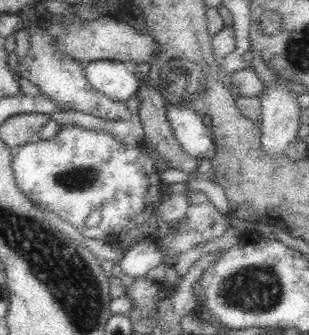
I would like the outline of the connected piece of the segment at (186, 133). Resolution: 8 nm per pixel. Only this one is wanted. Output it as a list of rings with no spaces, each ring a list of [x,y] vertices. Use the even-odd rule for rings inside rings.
[[[166,102],[164,110],[167,122],[184,151],[194,158],[204,155],[211,159],[214,154],[212,130],[205,125],[202,115],[180,103],[171,105]]]

